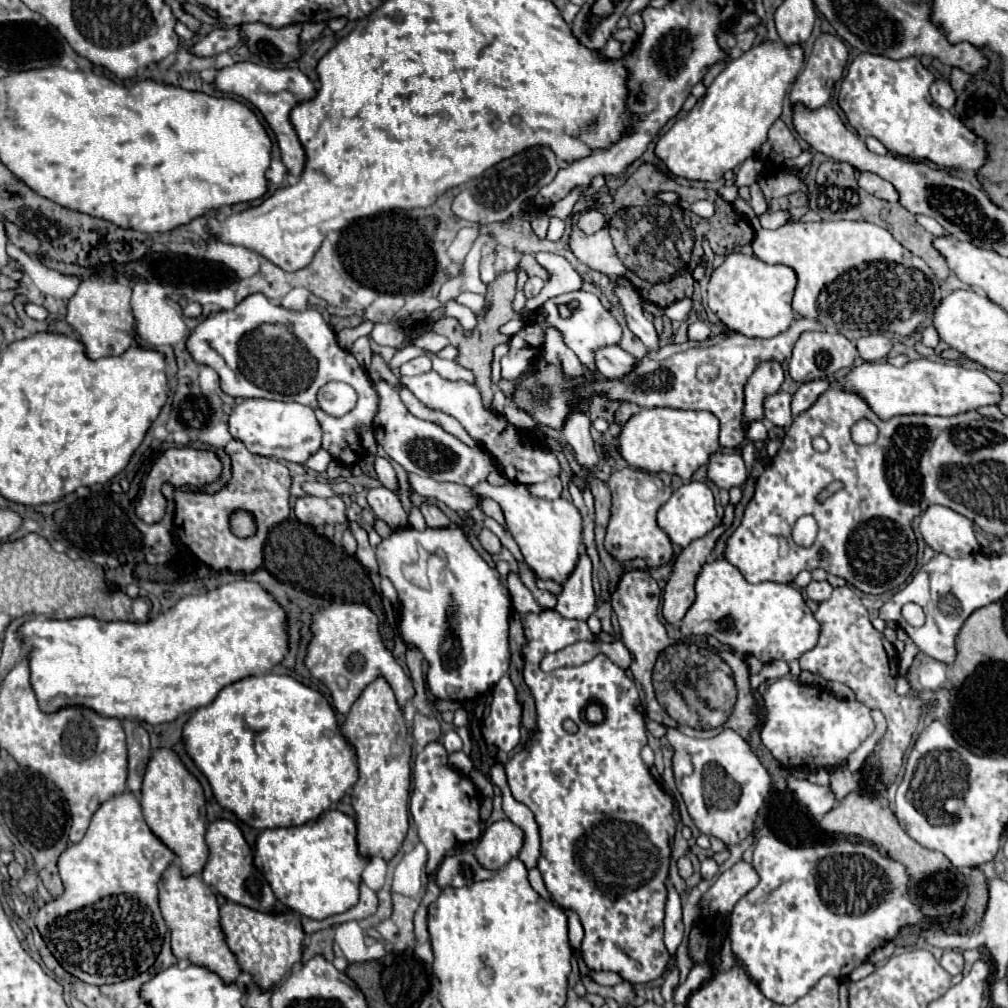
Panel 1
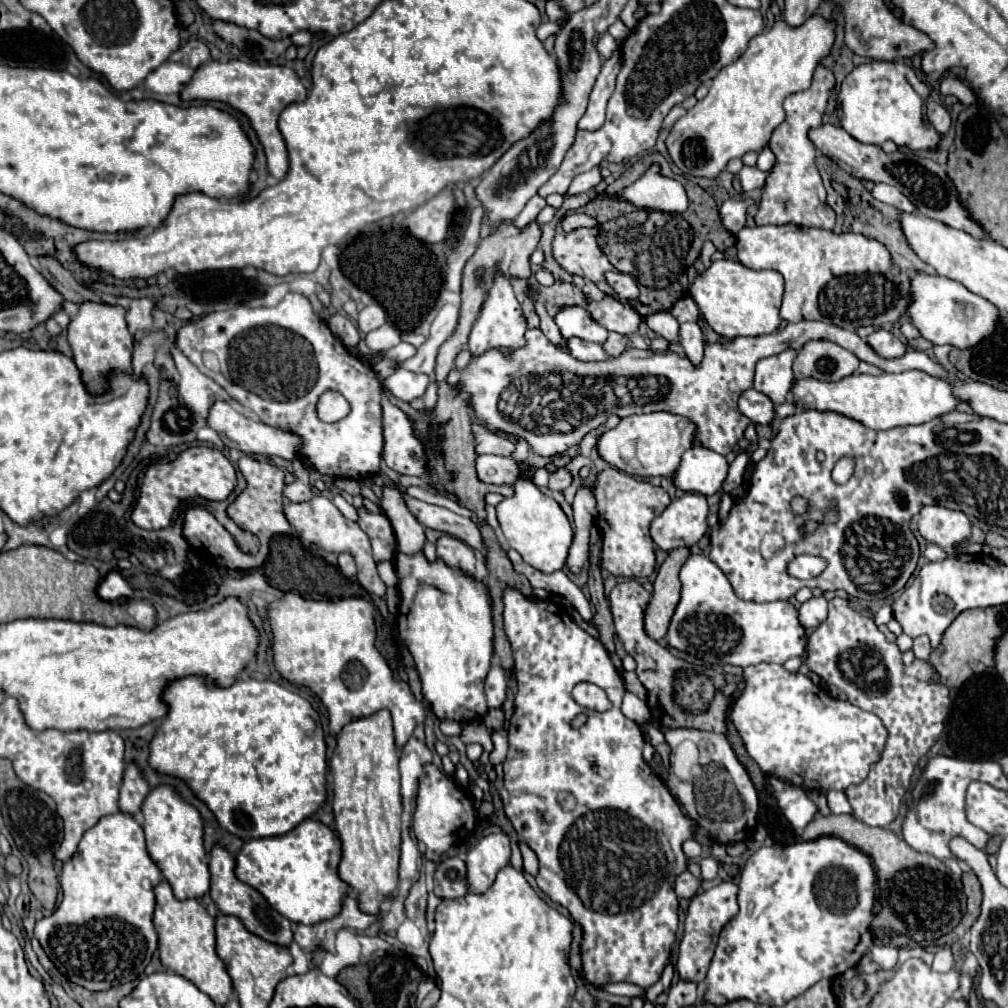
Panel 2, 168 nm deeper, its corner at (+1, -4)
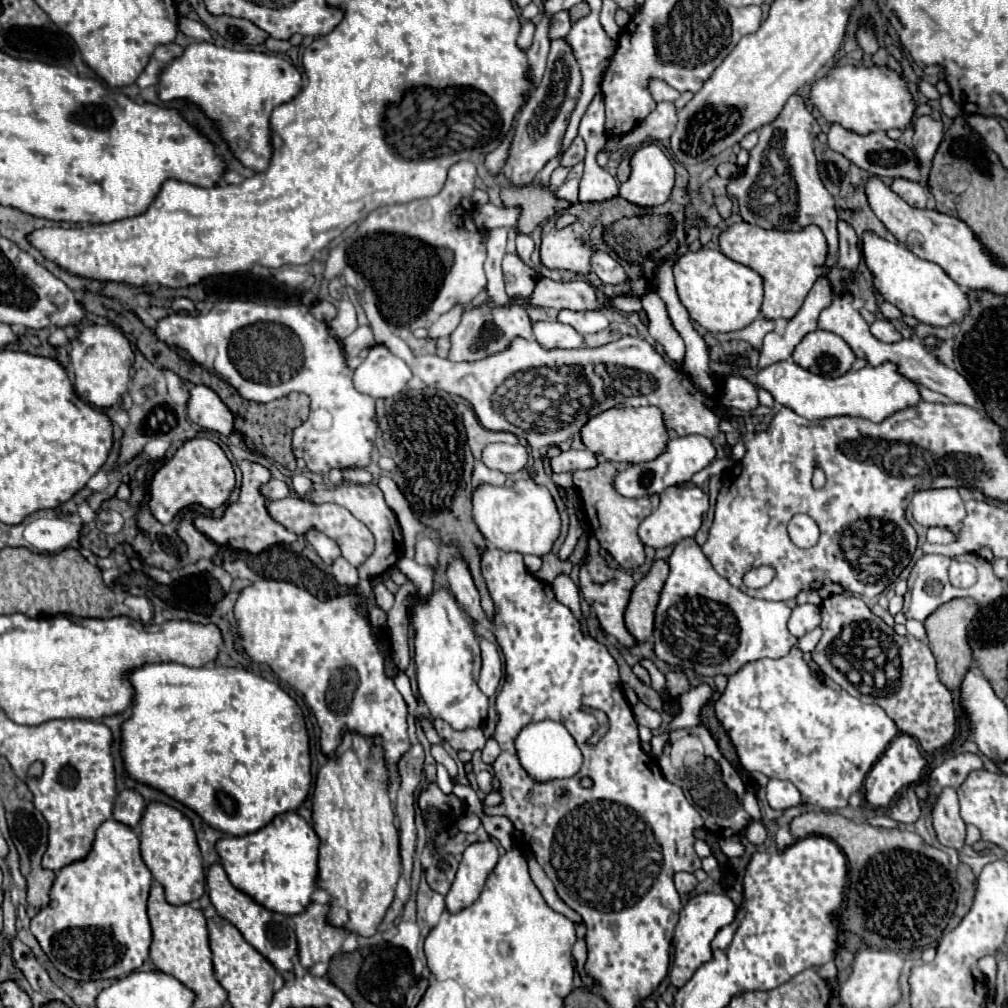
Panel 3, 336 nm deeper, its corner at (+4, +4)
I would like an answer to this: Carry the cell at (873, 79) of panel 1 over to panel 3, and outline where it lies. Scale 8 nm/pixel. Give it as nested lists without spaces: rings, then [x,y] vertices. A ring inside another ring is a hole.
[[[833,66],[825,76],[811,84],[807,98],[815,108],[819,108],[827,122],[841,124],[857,134],[889,128],[903,130],[915,114],[915,102],[905,86],[905,80],[885,66]]]

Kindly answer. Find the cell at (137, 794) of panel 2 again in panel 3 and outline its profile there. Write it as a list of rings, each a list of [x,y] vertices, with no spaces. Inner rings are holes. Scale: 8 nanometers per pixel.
[[[123,790],[115,802],[115,810],[113,810],[113,820],[129,826],[129,828],[137,828],[137,824],[141,822],[145,810],[145,802],[143,798],[133,792],[133,790]]]

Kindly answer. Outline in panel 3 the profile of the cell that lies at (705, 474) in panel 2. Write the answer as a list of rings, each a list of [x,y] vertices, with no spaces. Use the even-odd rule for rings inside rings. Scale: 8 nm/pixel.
[[[683,436],[683,438],[671,438],[667,442],[667,450],[649,462],[631,464],[625,470],[619,470],[613,478],[613,488],[627,498],[645,498],[651,494],[661,494],[665,488],[675,484],[685,484],[691,480],[691,476],[705,466],[709,466],[715,460],[715,448],[709,438],[705,436]]]

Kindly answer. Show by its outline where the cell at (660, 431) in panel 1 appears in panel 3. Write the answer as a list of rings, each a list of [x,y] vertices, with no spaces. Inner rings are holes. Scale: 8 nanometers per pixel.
[[[641,406],[641,408],[609,408],[597,416],[593,416],[583,428],[581,428],[581,442],[587,450],[593,454],[601,454],[611,462],[627,462],[627,464],[639,464],[655,460],[661,452],[667,448],[667,428],[661,416],[659,408],[653,406]]]

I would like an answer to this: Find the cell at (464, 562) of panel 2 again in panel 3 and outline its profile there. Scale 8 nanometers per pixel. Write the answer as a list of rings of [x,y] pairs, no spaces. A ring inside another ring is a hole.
[[[455,558],[455,562],[447,568],[451,592],[455,594],[461,608],[467,612],[467,616],[475,622],[481,622],[485,618],[485,612],[479,604],[479,592],[473,584],[473,578],[469,576],[469,568],[461,558]]]

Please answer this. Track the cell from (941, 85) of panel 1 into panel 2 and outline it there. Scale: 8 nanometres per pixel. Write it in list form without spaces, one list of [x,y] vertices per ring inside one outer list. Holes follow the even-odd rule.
[[[930,100],[930,102],[926,104],[926,114],[928,114],[928,120],[932,122],[932,126],[934,126],[940,134],[946,134],[946,132],[948,132],[952,120],[950,120],[948,110],[946,110],[940,102]]]

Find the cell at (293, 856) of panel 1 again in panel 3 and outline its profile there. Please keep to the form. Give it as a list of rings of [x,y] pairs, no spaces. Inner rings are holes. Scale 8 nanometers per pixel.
[[[295,812],[275,816],[265,828],[245,834],[221,838],[215,844],[221,866],[231,884],[257,904],[271,912],[293,916],[311,904],[317,878],[317,850],[319,838],[315,830]]]

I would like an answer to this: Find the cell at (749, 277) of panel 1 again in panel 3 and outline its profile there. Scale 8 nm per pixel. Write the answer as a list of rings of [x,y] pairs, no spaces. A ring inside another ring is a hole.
[[[701,248],[697,252],[681,254],[675,262],[675,286],[689,318],[713,334],[741,330],[759,318],[763,300],[761,276],[751,268],[733,262],[719,250]]]

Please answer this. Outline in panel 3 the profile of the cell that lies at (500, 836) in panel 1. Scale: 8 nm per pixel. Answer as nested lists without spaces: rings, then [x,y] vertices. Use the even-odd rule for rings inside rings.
[[[491,840],[475,842],[463,852],[463,860],[459,864],[457,876],[451,884],[451,890],[445,896],[447,912],[455,914],[477,900],[477,896],[481,894],[481,888],[485,886],[485,880],[487,880],[489,872],[495,868],[497,860],[499,860],[499,854]]]

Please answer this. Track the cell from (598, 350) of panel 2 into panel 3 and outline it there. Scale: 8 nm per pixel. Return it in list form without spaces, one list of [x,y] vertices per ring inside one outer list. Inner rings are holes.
[[[533,322],[533,334],[535,340],[545,348],[579,348],[581,346],[581,334],[565,326],[561,322]]]

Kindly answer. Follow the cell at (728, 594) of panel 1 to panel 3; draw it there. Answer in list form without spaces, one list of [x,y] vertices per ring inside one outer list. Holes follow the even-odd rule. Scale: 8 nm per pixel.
[[[693,538],[679,540],[667,564],[669,576],[655,610],[653,630],[653,652],[659,660],[679,670],[687,670],[689,662],[699,676],[715,678],[719,674],[731,676],[745,664],[761,658],[783,658],[789,654],[797,638],[787,630],[791,608],[785,602],[751,598],[733,588],[715,572]]]

